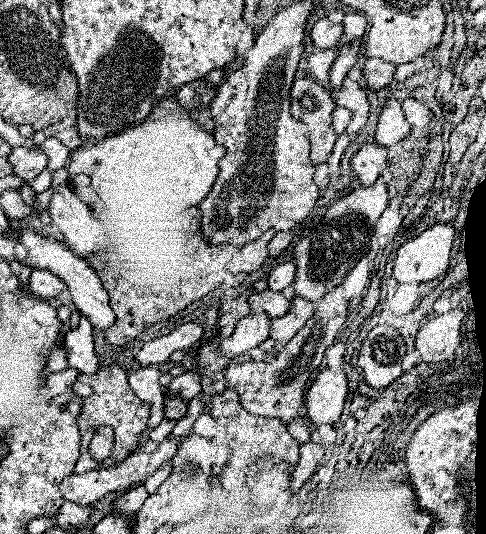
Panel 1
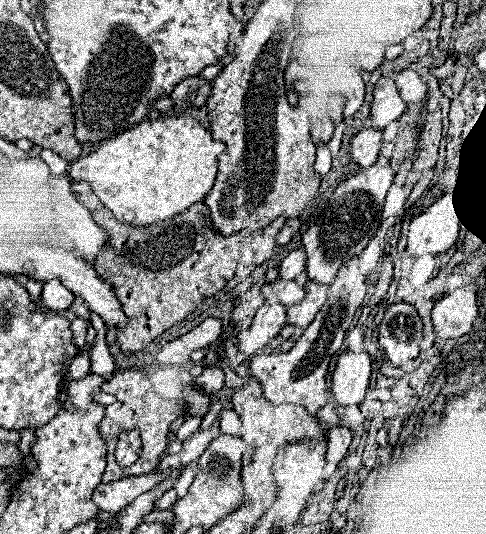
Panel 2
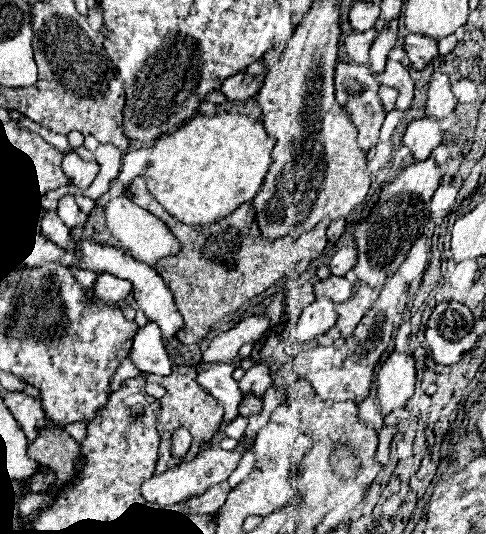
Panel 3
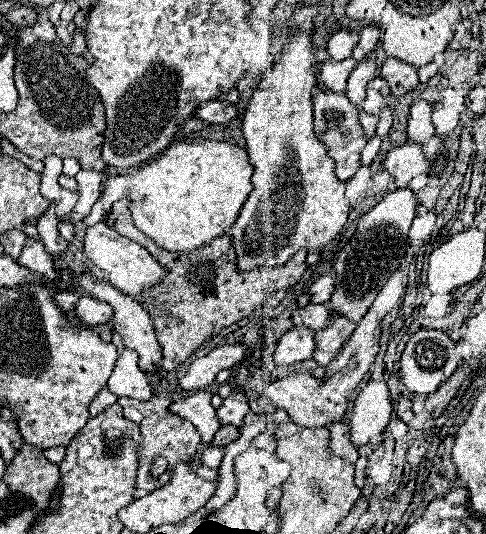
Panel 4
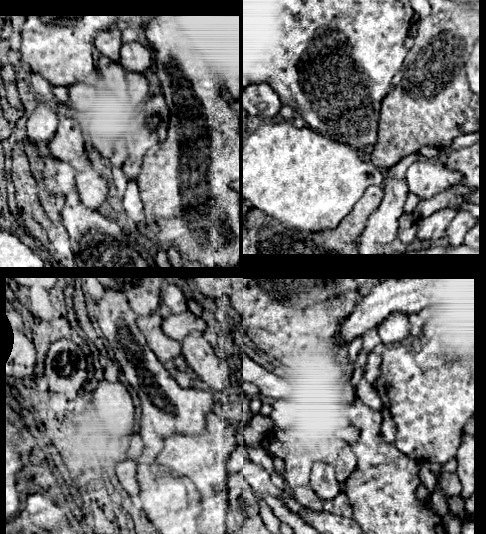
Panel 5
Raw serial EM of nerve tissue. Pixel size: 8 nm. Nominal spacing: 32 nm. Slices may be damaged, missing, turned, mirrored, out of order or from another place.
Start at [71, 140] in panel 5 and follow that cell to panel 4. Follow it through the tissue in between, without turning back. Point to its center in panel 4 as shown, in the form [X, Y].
[420, 127]

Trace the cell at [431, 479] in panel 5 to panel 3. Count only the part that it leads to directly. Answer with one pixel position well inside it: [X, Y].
[78, 431]

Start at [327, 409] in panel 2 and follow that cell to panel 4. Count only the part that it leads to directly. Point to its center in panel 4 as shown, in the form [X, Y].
[340, 433]

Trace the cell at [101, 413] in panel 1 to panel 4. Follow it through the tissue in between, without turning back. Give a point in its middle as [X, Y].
[163, 434]

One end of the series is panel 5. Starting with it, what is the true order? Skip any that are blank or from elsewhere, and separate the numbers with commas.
5, 2, 1, 3, 4

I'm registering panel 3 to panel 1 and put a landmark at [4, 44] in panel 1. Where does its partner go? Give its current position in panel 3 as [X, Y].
[44, 54]

